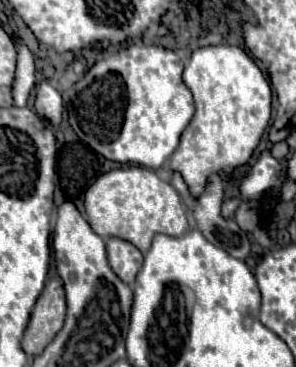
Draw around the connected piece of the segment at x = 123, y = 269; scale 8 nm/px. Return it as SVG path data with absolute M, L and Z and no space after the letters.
M108 238L106 252L108 252L108 264L114 270L114 274L122 282L132 284L142 266L142 252L134 244L122 238Z

